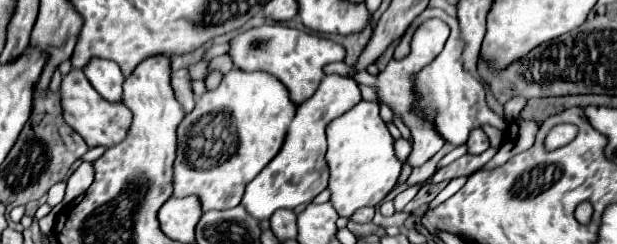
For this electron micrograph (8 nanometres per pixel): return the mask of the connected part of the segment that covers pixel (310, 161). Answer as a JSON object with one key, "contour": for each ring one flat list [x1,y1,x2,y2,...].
{"contour":[[325,75,319,89,313,97,309,97,295,113,289,123,285,141,281,151,273,157,273,161,247,185,245,197,241,205,257,219,269,219,277,209,295,209,301,203,311,203,315,195,319,195,329,181,325,153,327,153,327,137,325,127,351,107,361,101,359,85,353,79,339,75]]}

